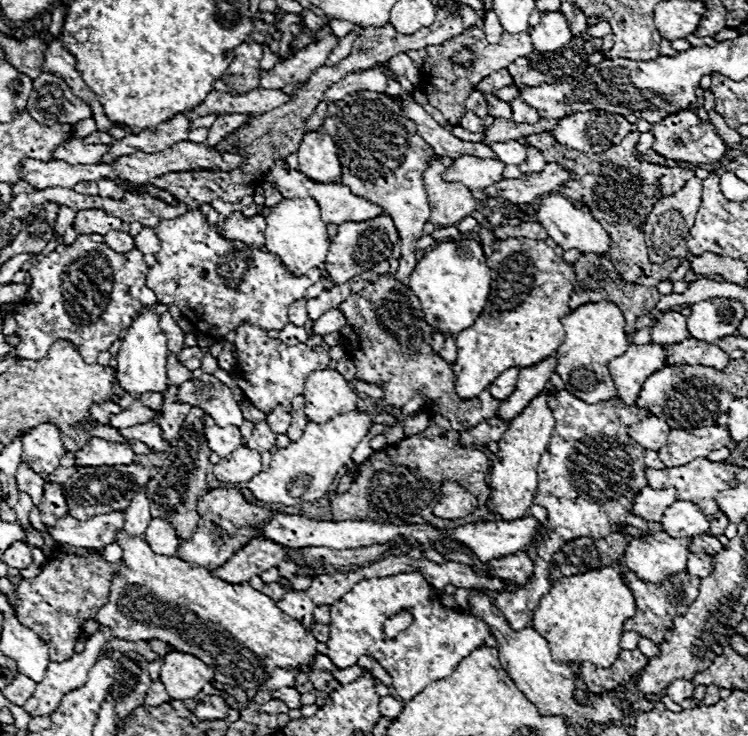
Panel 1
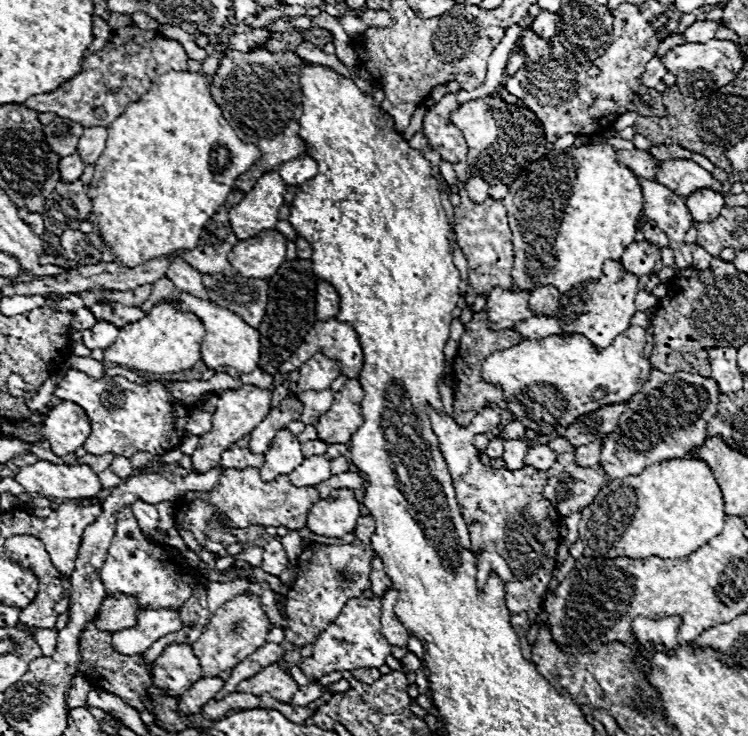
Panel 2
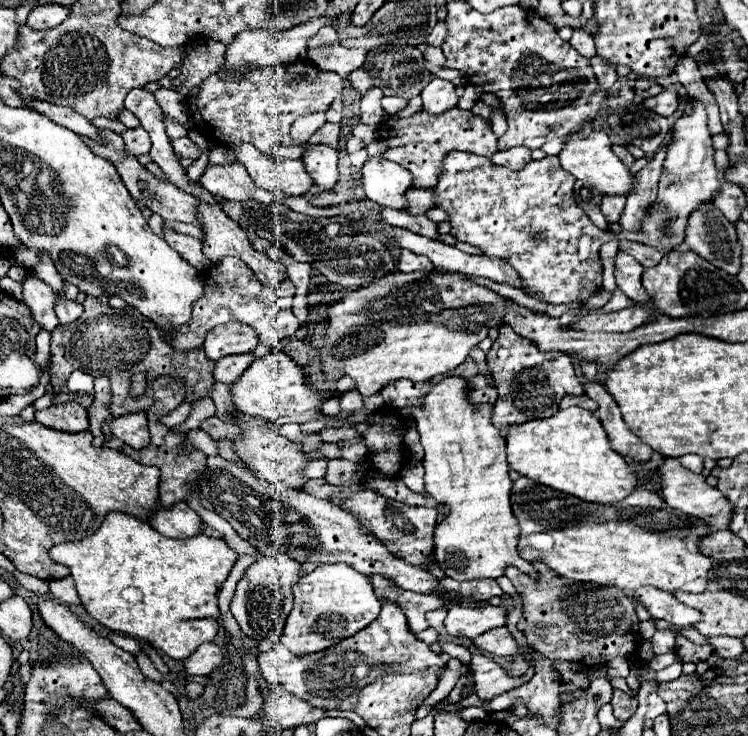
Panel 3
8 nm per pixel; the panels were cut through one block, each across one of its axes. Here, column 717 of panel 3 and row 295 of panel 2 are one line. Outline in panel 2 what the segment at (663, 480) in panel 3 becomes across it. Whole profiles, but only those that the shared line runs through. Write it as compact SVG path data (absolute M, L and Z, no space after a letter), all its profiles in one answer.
M494 288L486 300L488 324L492 330L508 330L514 322L530 318L532 310L528 308L528 292L512 292Z

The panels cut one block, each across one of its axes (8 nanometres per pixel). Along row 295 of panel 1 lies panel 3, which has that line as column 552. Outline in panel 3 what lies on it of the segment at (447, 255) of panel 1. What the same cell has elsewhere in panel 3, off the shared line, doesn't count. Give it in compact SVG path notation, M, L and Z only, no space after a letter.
M566 408L546 420L514 424L508 428L506 442L512 470L586 502L616 504L626 498L638 482L634 468L610 448L598 416L584 408Z

